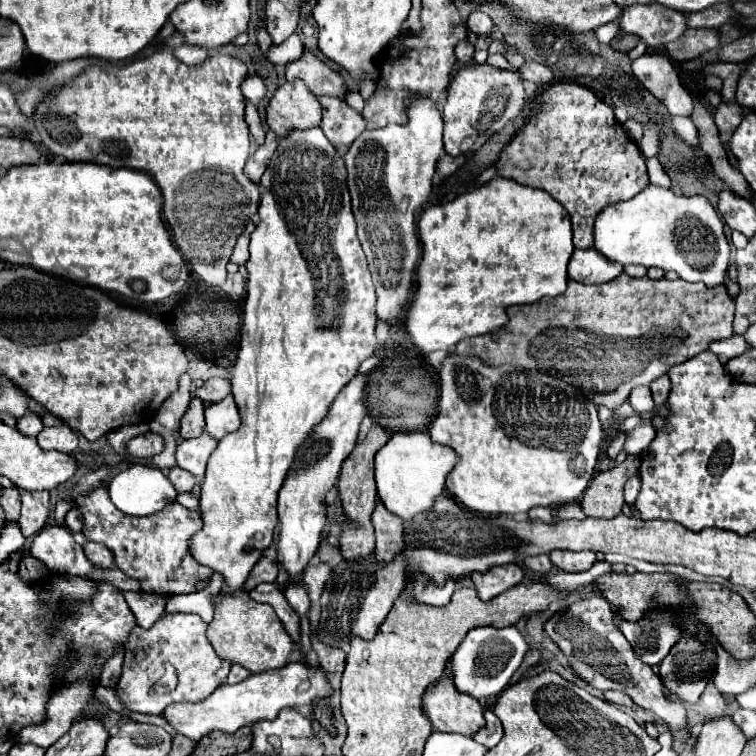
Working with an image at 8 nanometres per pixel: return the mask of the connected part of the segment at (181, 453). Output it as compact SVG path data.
M202 433L196 439L184 439L178 449L176 449L176 461L178 467L190 471L194 477L202 479L204 471L206 471L206 461L210 457L210 453L216 449L218 441L214 441L214 437L210 437L208 433Z

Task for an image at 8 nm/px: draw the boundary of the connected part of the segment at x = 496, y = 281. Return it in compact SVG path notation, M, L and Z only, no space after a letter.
M494 177L458 199L428 207L418 221L422 257L416 269L414 297L406 307L406 331L422 353L450 351L468 337L490 333L506 325L506 307L534 303L542 297L556 297L568 285L568 259L574 251L570 217L558 201L542 189L520 185L512 179Z

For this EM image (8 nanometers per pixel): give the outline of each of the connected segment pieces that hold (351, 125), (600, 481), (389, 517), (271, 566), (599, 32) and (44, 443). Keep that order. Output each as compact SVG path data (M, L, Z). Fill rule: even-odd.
M318 97L322 105L322 131L336 145L352 145L354 139L366 129L366 121L360 113L346 105L338 97Z
M628 455L628 459L620 465L616 465L614 469L610 471L600 471L596 473L594 481L590 481L586 493L582 495L580 499L580 507L582 511L586 513L586 517L596 517L596 519L612 519L616 517L618 513L622 513L622 507L624 507L624 483L632 477L632 475L638 475L638 469L640 469L640 457L636 455Z
M380 501L372 513L372 523L376 531L376 561L378 563L390 563L398 555L404 553L404 527L398 517L394 517Z
M262 557L254 569L250 571L246 583L242 585L244 591L252 591L254 587L258 587L260 583L274 583L276 581L276 575L278 575L278 565L274 561L270 561L268 557Z
M616 21L614 23L606 23L606 25L602 25L602 27L598 27L594 31L594 35L596 35L596 39L600 43L610 43L616 37L616 33L618 33L618 23Z
M68 425L44 427L38 435L38 445L42 449L54 449L62 453L72 453L78 447L78 435Z

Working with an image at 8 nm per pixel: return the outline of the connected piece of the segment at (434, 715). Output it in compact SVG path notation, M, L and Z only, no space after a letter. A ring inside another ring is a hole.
M450 677L438 681L424 693L422 711L430 719L434 731L472 737L484 727L480 703L472 697L460 695L454 685L450 685Z

